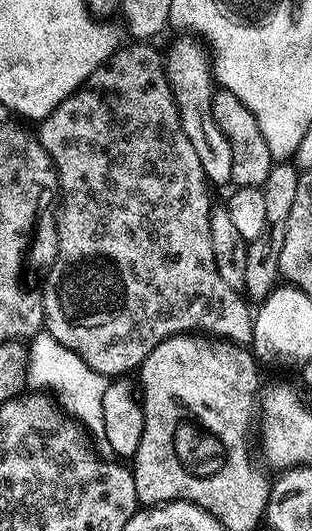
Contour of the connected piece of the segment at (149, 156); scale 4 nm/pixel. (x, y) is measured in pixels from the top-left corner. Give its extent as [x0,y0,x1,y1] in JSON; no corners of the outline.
[37,41,253,377]

